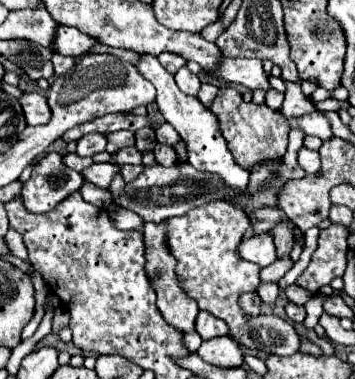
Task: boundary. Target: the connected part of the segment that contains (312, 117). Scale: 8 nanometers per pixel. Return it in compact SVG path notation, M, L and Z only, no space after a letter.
M311 112L311 114L305 114L303 118L289 118L289 122L291 126L301 126L305 134L319 136L321 140L327 140L333 136L331 124L323 112Z

